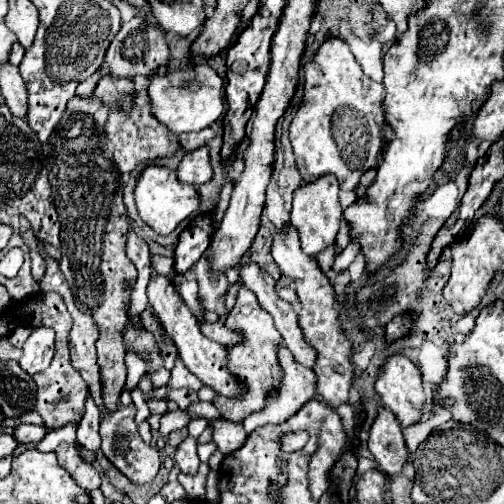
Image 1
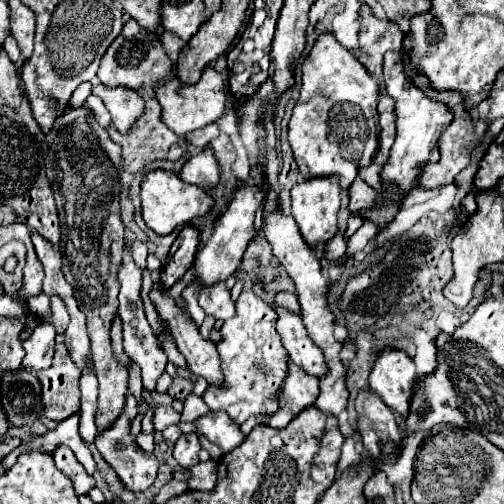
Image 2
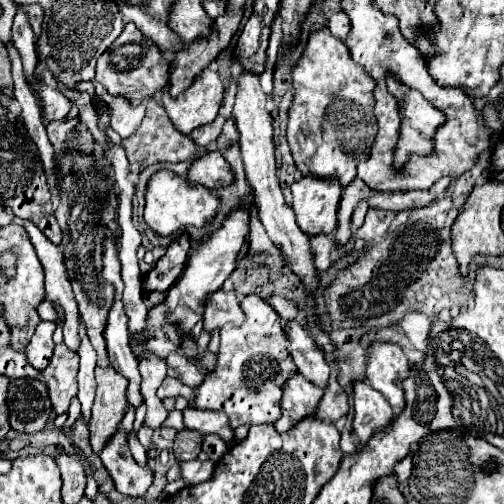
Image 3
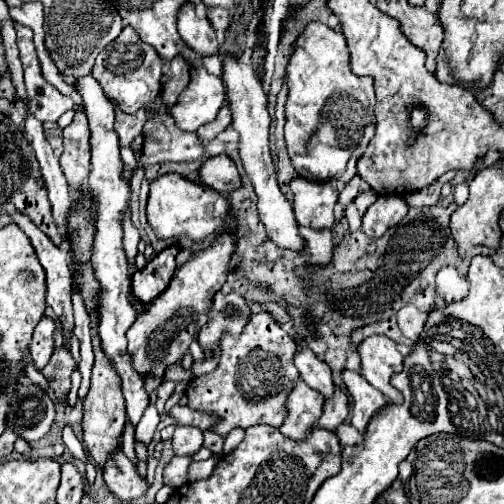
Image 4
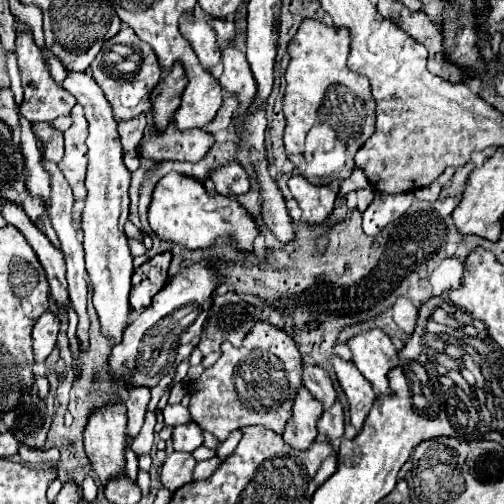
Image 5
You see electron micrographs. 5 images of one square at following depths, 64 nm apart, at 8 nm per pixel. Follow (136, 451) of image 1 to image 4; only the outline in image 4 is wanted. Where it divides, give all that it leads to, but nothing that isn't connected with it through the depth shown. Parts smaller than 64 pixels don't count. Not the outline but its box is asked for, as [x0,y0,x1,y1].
[104,450,148,502]

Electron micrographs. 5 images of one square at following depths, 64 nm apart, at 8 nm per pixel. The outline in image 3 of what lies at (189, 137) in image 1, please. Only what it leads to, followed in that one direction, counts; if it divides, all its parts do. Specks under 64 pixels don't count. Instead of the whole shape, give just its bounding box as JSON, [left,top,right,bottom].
[192,116,226,146]

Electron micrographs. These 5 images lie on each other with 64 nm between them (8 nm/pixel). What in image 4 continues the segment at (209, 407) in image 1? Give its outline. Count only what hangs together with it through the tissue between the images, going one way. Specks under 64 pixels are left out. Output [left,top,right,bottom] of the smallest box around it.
[155,381,176,414]

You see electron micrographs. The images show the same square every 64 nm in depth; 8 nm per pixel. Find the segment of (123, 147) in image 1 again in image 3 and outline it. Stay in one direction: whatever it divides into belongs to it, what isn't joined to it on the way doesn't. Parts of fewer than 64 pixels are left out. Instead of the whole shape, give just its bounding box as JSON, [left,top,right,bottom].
[124,98,198,174]

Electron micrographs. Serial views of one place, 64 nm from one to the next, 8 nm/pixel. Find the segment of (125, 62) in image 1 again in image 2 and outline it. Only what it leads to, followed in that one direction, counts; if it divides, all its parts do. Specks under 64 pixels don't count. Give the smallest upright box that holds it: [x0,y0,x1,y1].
[98,20,172,92]

